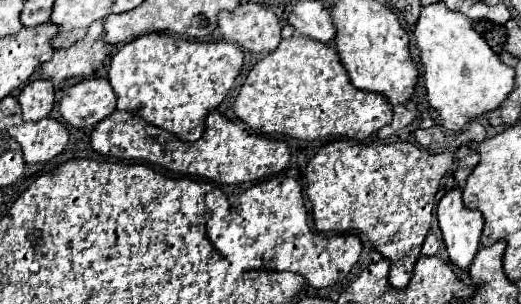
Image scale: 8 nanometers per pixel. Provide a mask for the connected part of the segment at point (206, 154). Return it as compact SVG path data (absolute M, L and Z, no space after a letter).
M120 110L112 112L102 122L96 124L90 136L90 144L96 152L104 156L114 156L118 160L136 158L178 174L208 178L218 184L242 184L242 182L266 178L276 172L282 172L290 162L290 148L284 140L250 134L248 130L244 130L242 126L228 120L216 110L208 114L206 130L202 138L190 144L178 140L174 134L162 128L148 124L146 120L142 120L132 112L120 112Z

